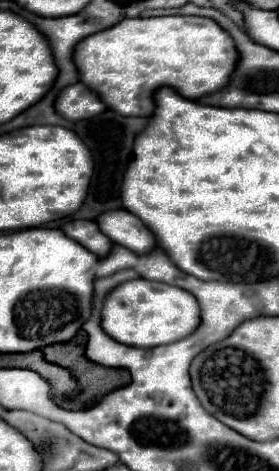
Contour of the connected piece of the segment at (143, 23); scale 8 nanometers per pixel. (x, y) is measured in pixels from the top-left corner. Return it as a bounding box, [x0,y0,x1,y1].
[74,16,238,116]

